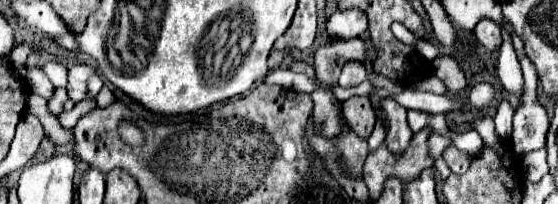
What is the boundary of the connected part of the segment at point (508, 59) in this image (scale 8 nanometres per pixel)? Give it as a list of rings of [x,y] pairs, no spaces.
[[[502,33],[504,37],[504,43],[500,47],[500,59],[496,63],[496,73],[500,77],[500,83],[502,87],[514,95],[514,97],[520,97],[522,95],[522,71],[520,71],[520,63],[516,59],[516,53],[514,53],[514,47],[512,47],[512,41],[508,37],[508,33]]]

